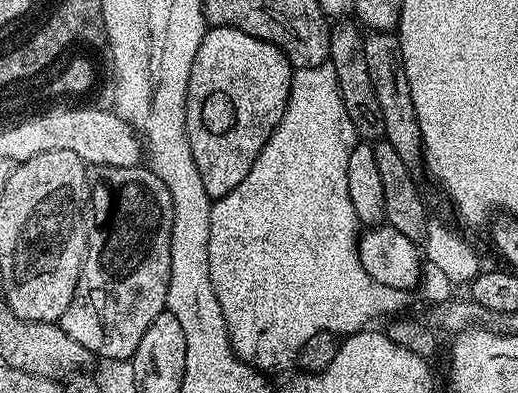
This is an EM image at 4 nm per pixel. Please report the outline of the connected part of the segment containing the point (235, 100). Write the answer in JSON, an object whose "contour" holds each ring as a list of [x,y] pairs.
{"contour":[[[210,27],[200,49],[196,49],[196,61],[192,61],[192,73],[186,94],[186,132],[190,138],[192,157],[200,177],[204,177],[204,189],[208,189],[211,200],[231,193],[240,185],[258,154],[272,137],[280,117],[290,100],[290,76],[292,68],[286,54],[276,45],[244,33],[239,27]]]}

